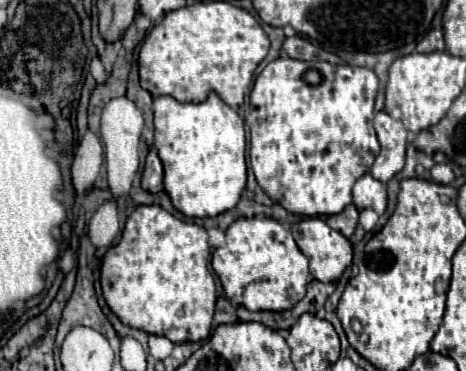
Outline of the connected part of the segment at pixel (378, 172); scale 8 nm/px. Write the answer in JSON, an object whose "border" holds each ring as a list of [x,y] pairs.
{"border":[[[377,112],[373,120],[381,152],[371,166],[371,176],[379,182],[391,180],[405,164],[405,148],[407,148],[407,128],[403,122],[391,118],[387,112]]]}

